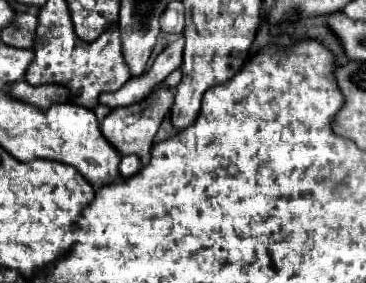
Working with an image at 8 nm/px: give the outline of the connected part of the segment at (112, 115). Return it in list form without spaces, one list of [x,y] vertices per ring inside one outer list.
[[[162,87],[162,89],[152,91],[152,93],[148,95],[148,99],[144,99],[142,103],[112,109],[106,119],[100,123],[102,135],[104,135],[122,155],[138,155],[138,157],[142,159],[142,163],[146,165],[146,163],[150,161],[150,149],[152,149],[154,135],[156,135],[160,123],[164,121],[164,117],[168,115],[172,103],[174,103],[174,91],[168,89],[168,87]]]

